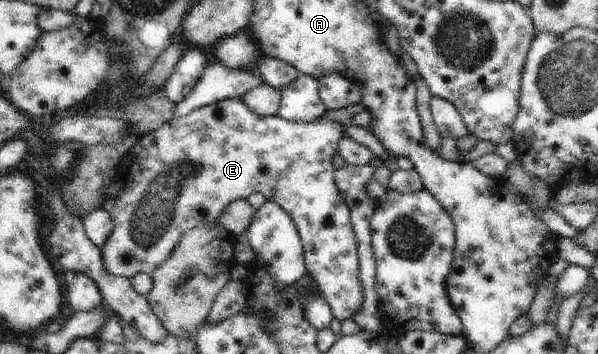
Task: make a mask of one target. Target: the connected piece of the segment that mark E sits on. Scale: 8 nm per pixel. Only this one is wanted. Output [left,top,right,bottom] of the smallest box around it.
[102,99,363,322]

